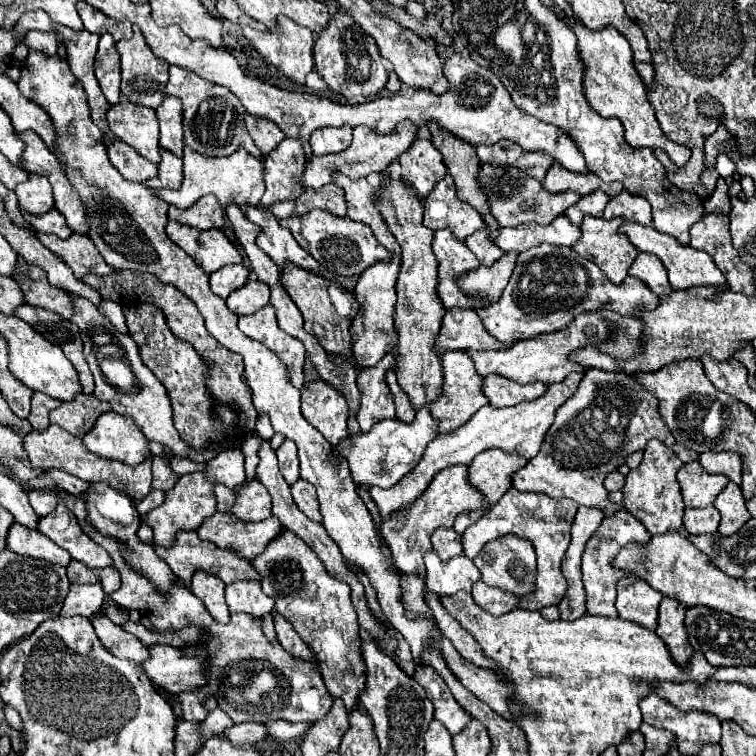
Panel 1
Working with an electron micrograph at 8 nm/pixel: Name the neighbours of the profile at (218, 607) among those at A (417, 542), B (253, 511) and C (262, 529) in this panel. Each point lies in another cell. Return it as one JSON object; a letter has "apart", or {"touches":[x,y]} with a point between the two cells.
{"A":"apart","B":"apart","C":"apart"}

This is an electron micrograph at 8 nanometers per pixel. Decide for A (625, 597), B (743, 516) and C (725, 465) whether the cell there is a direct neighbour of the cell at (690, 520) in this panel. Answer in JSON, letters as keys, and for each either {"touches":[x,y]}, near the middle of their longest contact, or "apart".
{"A":"apart","B":{"touches":[720,516]},"C":"apart"}

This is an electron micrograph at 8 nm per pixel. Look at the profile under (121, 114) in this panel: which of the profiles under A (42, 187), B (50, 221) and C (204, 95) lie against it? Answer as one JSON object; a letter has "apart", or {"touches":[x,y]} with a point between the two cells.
{"A":"apart","B":"apart","C":"apart"}

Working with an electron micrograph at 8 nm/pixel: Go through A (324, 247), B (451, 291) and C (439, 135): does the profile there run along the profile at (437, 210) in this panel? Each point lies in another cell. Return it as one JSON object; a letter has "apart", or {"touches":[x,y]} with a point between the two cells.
{"A":"apart","B":{"touches":[452,232]},"C":{"touches":[467,202]}}

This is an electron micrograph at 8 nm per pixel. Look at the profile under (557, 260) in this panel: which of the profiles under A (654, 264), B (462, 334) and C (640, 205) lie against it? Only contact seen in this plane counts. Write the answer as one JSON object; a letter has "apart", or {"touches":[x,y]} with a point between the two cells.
{"A":{"touches":[645,283]},"B":{"touches":[488,331]},"C":"apart"}

